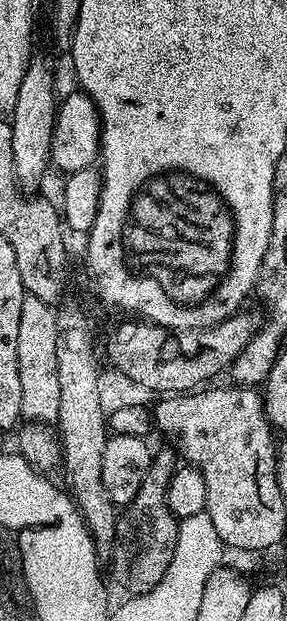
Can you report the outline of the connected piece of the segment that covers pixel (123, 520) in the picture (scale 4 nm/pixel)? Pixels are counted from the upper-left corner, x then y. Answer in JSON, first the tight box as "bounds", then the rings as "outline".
{"bounds":[110,448,180,595],"outline":[[[171,448],[168,449],[155,450],[152,466],[146,471],[146,479],[142,479],[142,487],[138,487],[138,495],[119,510],[116,519],[116,541],[112,544],[110,568],[113,579],[128,595],[149,593],[162,583],[162,575],[166,575],[166,567],[170,567],[178,543],[180,523],[166,503],[166,487],[178,468],[178,457]]]}

